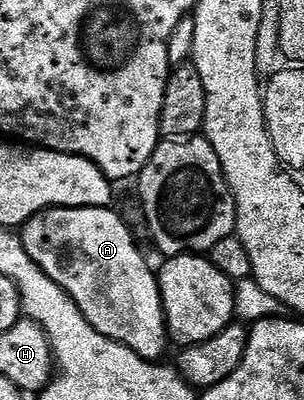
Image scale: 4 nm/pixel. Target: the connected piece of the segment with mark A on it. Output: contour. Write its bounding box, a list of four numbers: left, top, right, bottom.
[21,206,169,363]

